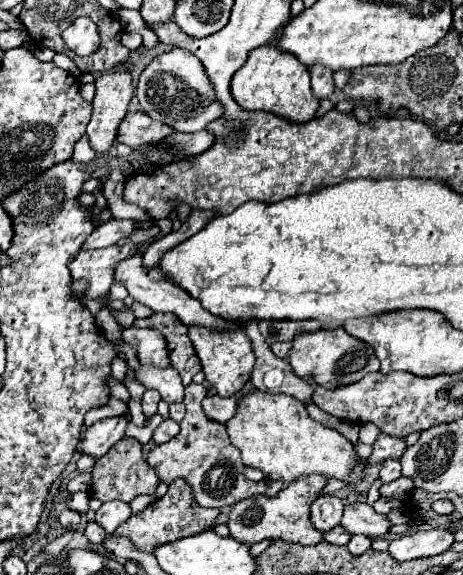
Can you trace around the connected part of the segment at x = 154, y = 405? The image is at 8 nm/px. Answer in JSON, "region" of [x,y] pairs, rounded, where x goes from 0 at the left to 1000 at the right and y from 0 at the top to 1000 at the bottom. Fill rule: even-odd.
{"region":[[[315,680],[311,690],[307,690],[307,711],[311,711],[311,722],[324,729],[328,722],[337,722],[341,715],[341,697],[346,697],[346,687],[337,687],[337,680]]]}

